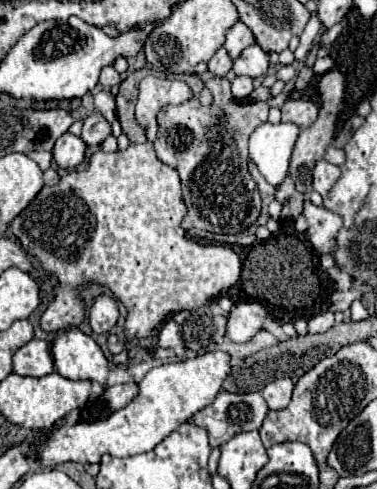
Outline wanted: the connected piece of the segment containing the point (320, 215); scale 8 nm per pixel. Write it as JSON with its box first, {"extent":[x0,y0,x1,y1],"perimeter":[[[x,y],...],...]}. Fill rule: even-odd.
{"extent":[304,201,342,255],"perimeter":[[[310,201],[304,203],[304,217],[308,221],[308,239],[314,249],[322,255],[332,255],[338,251],[336,235],[342,227],[342,217],[326,207],[316,207]]]}

